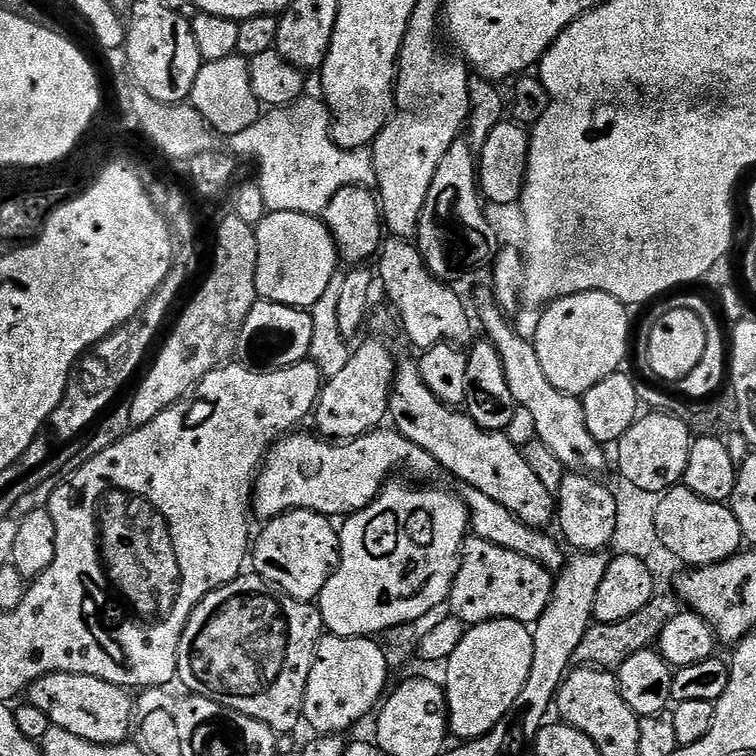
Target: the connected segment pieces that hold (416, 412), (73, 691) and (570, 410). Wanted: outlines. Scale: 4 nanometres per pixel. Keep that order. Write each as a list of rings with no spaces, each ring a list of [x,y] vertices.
[[[415,359],[408,360],[399,365],[396,370],[396,381],[392,384],[392,401],[388,403],[388,416],[394,425],[395,431],[401,436],[405,436],[414,446],[426,450],[436,459],[437,465],[444,468],[452,476],[457,476],[461,480],[461,485],[482,490],[482,494],[487,494],[494,498],[506,510],[510,510],[522,522],[526,522],[531,528],[544,528],[554,520],[554,496],[542,486],[542,481],[536,477],[534,470],[530,470],[530,462],[526,462],[523,451],[504,432],[487,432],[468,417],[467,411],[457,410],[451,404],[443,404],[438,397],[422,382],[419,363]]]
[[[55,672],[35,680],[26,693],[27,703],[42,710],[50,718],[53,728],[78,734],[86,742],[95,744],[123,744],[134,728],[134,696],[127,688],[102,682],[93,676]]]
[[[484,290],[480,296],[480,324],[484,327],[483,335],[498,350],[498,358],[502,358],[502,370],[506,370],[506,383],[510,386],[510,394],[519,407],[530,410],[534,417],[536,439],[544,443],[554,454],[558,454],[558,462],[564,464],[568,472],[600,474],[604,468],[605,449],[586,430],[586,414],[581,397],[571,396],[546,378],[546,370],[542,370],[542,362],[538,362],[535,343],[522,333],[516,332],[513,321],[505,316],[495,302],[491,291]]]

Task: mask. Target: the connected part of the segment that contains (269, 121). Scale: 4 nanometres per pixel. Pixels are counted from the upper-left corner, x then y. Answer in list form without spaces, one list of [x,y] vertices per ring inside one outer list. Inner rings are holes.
[[[311,94],[284,108],[265,111],[254,126],[246,126],[242,134],[230,137],[230,144],[233,156],[249,156],[260,167],[258,183],[268,212],[320,216],[338,190],[376,183],[371,151],[338,146],[332,140],[328,105]]]

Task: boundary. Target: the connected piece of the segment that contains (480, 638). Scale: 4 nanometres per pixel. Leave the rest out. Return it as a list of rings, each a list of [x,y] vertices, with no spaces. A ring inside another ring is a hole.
[[[491,620],[481,624],[471,625],[465,631],[462,642],[454,649],[454,654],[446,662],[448,668],[444,672],[442,687],[448,706],[448,727],[451,735],[460,742],[477,740],[486,735],[514,706],[522,686],[526,686],[526,678],[530,675],[530,662],[534,662],[534,642],[529,625],[519,624],[517,620]]]

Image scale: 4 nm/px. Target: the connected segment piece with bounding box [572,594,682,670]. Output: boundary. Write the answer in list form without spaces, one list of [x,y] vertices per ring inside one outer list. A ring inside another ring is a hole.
[[[657,594],[650,602],[646,602],[646,606],[642,606],[642,610],[638,610],[638,614],[630,614],[630,618],[622,618],[622,622],[593,623],[592,627],[586,630],[586,638],[582,638],[578,650],[574,650],[572,663],[576,666],[619,670],[622,662],[630,658],[630,654],[638,654],[644,648],[652,648],[659,641],[666,622],[670,622],[670,618],[674,618],[680,611],[682,604],[675,595]]]

